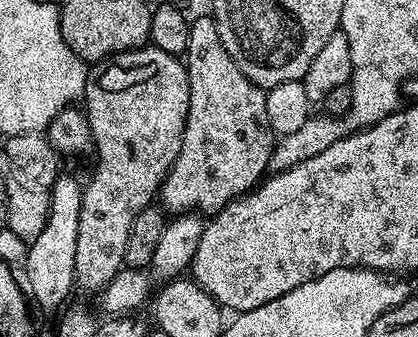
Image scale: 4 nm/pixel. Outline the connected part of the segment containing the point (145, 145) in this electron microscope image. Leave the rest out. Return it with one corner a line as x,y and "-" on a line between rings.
153,45
135,47
132,51
118,51
115,55
108,55
106,59
94,64
87,72
87,84
83,90
82,102
87,103
85,114
87,123
91,126
91,141
93,144
93,155
95,159
95,172
91,175
91,180
86,181
82,188
83,200
81,201
80,220
77,226
77,255
76,255
76,275
75,287
80,291
102,292
103,288
113,281
113,277
118,271
124,270
127,258
127,246
129,245
129,233
133,229
133,221
137,213
141,213
147,207
152,206
153,200
158,196
159,188
163,186
163,180
171,171
171,166
177,161
177,153
181,153
181,141
185,133
187,124
187,114
189,113
189,77
184,60
177,55
170,55

